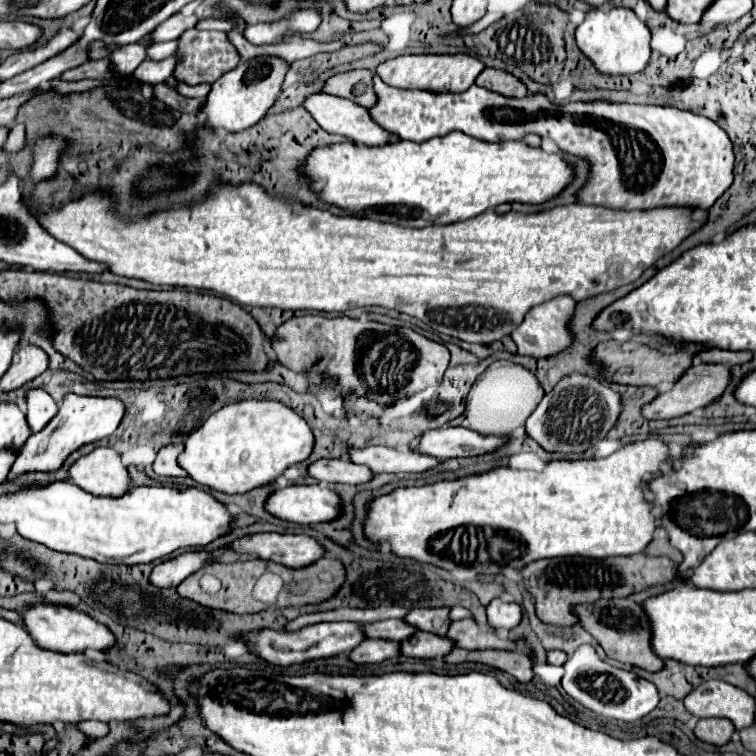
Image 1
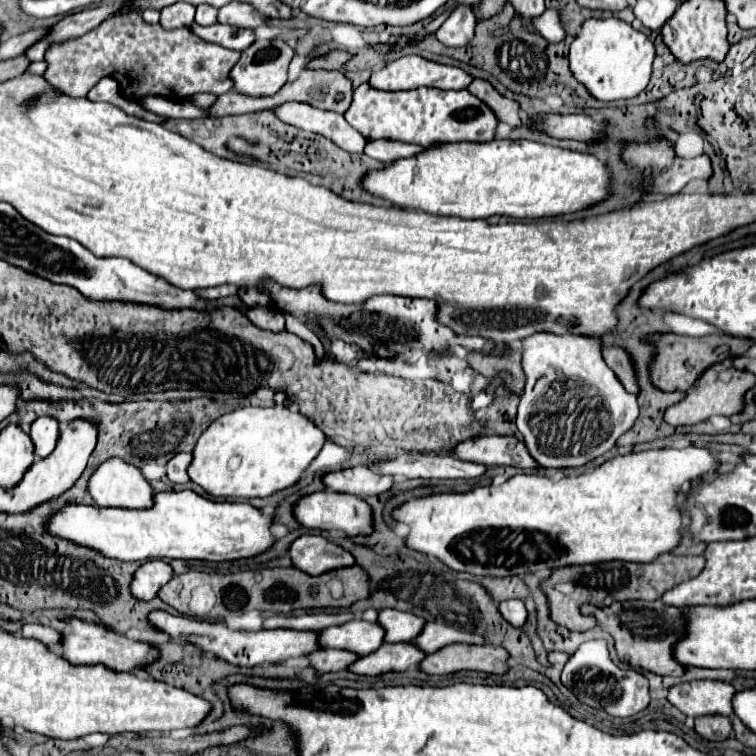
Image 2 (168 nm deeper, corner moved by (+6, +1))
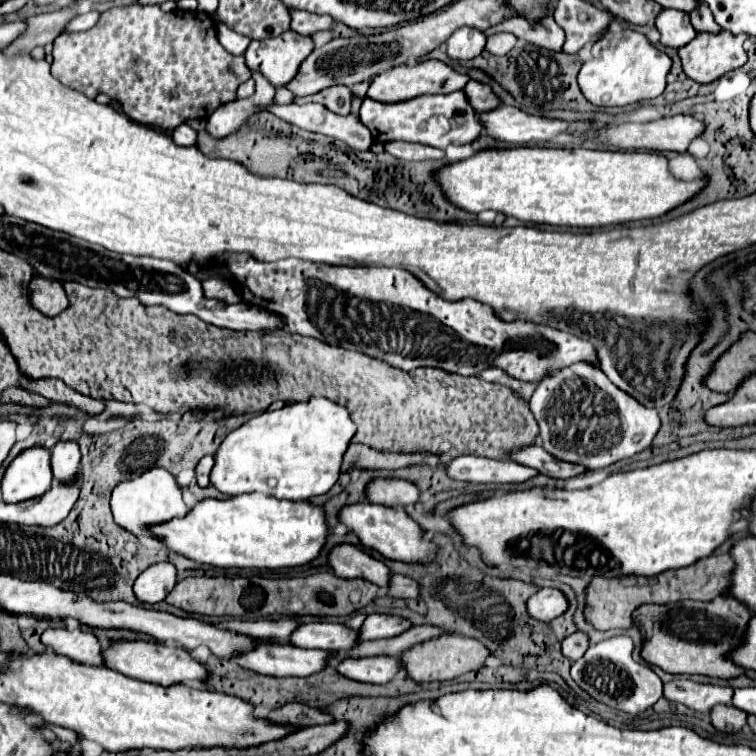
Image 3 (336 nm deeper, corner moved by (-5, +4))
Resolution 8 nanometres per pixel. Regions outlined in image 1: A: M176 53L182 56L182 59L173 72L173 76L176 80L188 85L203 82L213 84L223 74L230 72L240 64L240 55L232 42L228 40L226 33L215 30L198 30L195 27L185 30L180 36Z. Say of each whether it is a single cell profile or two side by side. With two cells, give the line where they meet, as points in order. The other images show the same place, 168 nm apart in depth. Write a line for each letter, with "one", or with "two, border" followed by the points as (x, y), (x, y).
A: one

